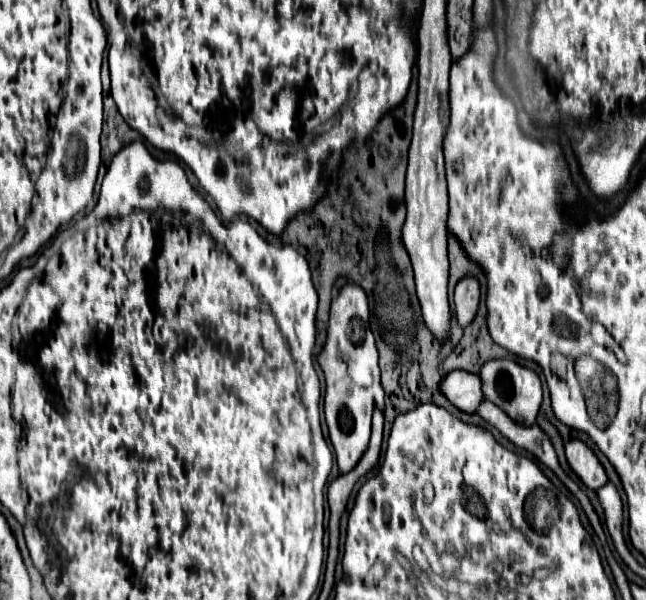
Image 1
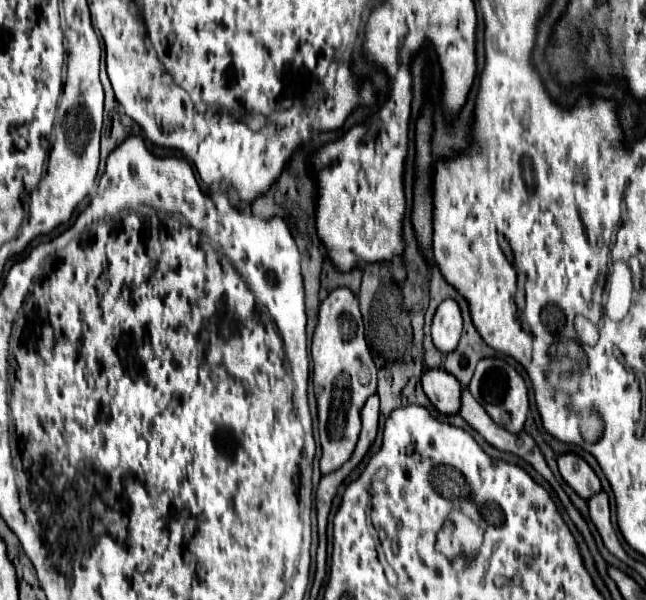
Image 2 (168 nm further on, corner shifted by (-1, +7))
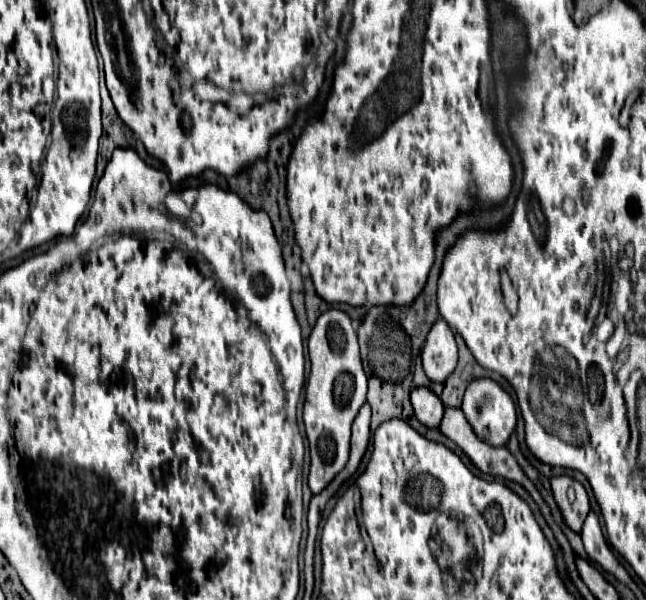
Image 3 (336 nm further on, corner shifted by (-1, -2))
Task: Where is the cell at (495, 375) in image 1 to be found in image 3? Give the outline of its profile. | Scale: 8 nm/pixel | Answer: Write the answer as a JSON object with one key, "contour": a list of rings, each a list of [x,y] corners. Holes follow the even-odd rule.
{"contour":[[[477,379],[473,381],[463,397],[463,415],[467,417],[469,425],[473,427],[475,435],[493,445],[493,447],[501,447],[507,443],[509,435],[515,431],[515,423],[517,423],[517,411],[515,411],[515,403],[511,399],[511,395],[507,391],[503,391],[495,381],[491,379]]]}

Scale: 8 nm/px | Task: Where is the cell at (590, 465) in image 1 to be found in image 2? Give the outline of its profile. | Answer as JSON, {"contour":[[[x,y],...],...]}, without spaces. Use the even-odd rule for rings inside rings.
{"contour":[[[565,452],[557,458],[559,472],[563,480],[585,500],[589,500],[595,492],[601,490],[601,480],[593,472],[593,468],[577,454]]]}

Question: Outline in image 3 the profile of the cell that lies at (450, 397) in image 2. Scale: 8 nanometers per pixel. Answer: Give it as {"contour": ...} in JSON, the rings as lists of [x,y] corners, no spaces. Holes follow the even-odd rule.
{"contour":[[[415,387],[411,391],[411,405],[415,411],[415,417],[419,423],[423,423],[425,427],[439,427],[439,421],[443,417],[443,403],[439,401],[439,397],[435,397],[429,389],[425,387]]]}

